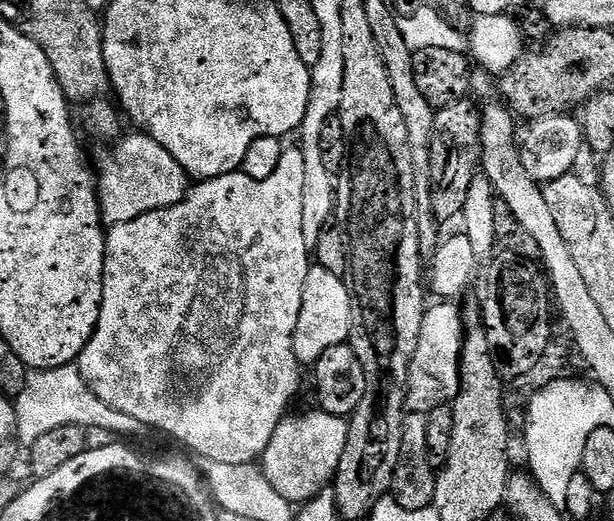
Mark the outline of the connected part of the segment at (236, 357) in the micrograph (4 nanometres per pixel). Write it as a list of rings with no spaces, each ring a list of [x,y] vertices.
[[[288,145],[285,146],[282,153],[282,161],[278,161],[278,169],[274,169],[274,173],[270,173],[270,177],[251,179],[249,175],[233,173],[206,179],[197,182],[189,190],[188,196],[182,201],[178,201],[178,205],[170,205],[166,209],[158,209],[154,213],[146,213],[142,217],[134,217],[134,221],[126,221],[122,225],[114,225],[107,228],[104,241],[104,284],[102,285],[100,316],[98,317],[98,325],[78,360],[82,377],[86,381],[86,385],[90,385],[90,389],[95,395],[102,397],[102,401],[106,401],[106,405],[111,405],[113,409],[118,409],[118,413],[127,413],[130,417],[134,417],[134,421],[142,421],[145,428],[152,430],[153,427],[154,430],[161,431],[162,434],[169,435],[172,439],[177,439],[182,446],[189,447],[194,454],[200,455],[199,458],[201,460],[210,460],[229,465],[242,465],[243,463],[256,463],[263,456],[266,445],[270,445],[270,437],[274,437],[274,429],[278,429],[280,422],[289,414],[290,408],[288,406],[291,405],[292,398],[295,397],[296,390],[300,387],[302,365],[296,360],[296,354],[294,353],[294,329],[298,329],[298,313],[302,313],[302,293],[306,289],[306,273],[310,266],[310,252],[306,249],[306,237],[302,233],[302,185],[306,185],[306,161],[304,160],[304,155],[300,151],[299,146],[292,145],[291,147],[291,145]]]

